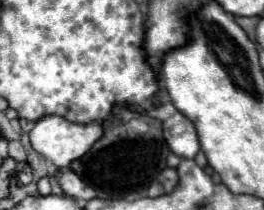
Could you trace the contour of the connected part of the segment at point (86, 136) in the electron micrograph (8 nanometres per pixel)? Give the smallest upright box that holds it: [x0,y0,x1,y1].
[29,114,103,168]

